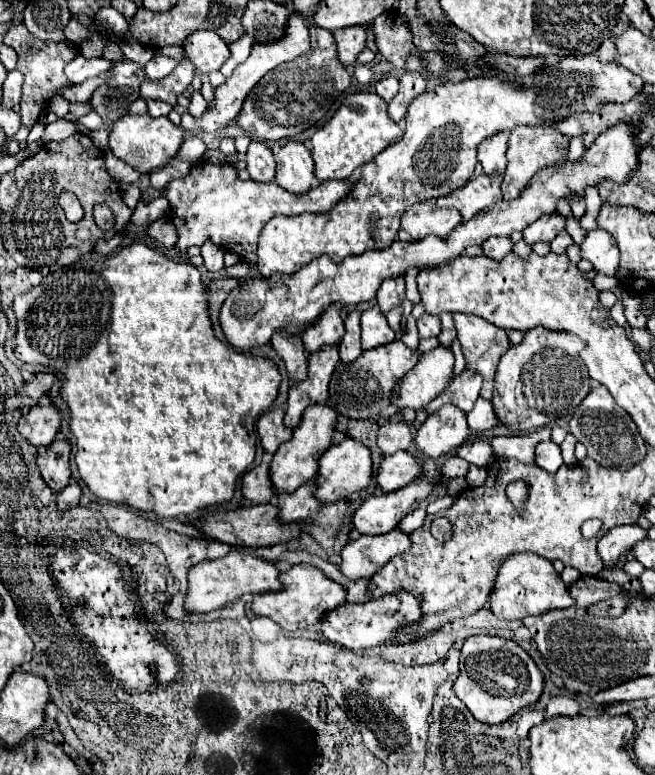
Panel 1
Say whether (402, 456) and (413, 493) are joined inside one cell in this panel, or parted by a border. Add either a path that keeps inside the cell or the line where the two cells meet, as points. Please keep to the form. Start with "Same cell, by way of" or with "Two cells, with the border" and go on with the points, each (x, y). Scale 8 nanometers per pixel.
Two cells, with the border (379, 492), (390, 493), (397, 491), (397, 489), (406, 487), (409, 483), (416, 481), (420, 477)

